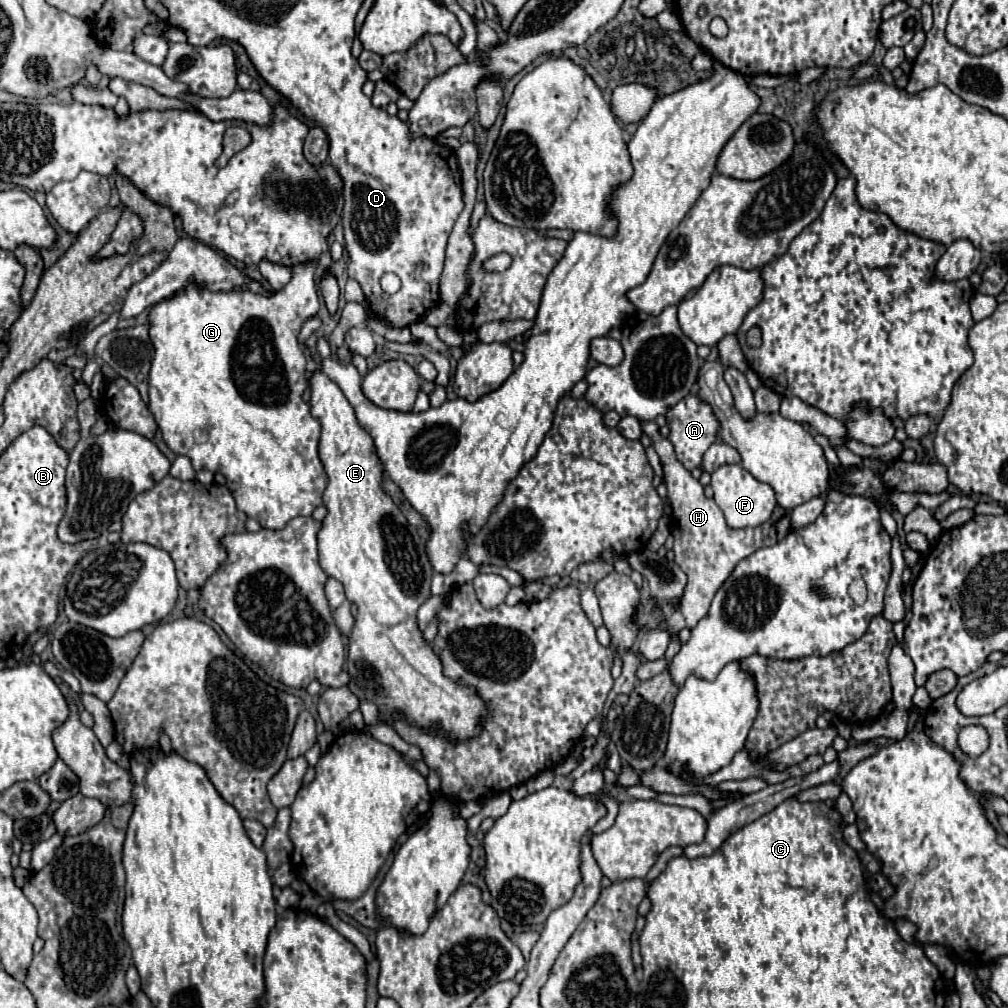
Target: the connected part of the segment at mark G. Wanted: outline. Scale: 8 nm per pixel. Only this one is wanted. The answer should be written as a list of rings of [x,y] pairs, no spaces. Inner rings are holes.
[[[318,259],[308,261],[306,265],[296,265],[292,267],[292,278],[288,281],[288,285],[274,293],[270,299],[266,295],[256,295],[252,291],[228,291],[228,293],[210,293],[204,287],[196,287],[190,285],[188,289],[184,289],[182,293],[176,293],[170,299],[160,301],[148,315],[150,321],[150,337],[154,343],[154,361],[150,367],[150,379],[148,379],[148,395],[150,395],[150,411],[162,431],[162,437],[166,441],[166,445],[176,453],[176,455],[186,455],[192,461],[192,467],[196,471],[200,469],[208,469],[212,473],[222,473],[226,477],[226,487],[230,489],[236,507],[240,511],[244,511],[250,519],[256,519],[264,529],[282,529],[286,527],[286,523],[294,517],[300,515],[312,515],[312,511],[316,507],[322,505],[322,493],[326,489],[328,477],[326,471],[318,459],[318,439],[320,439],[320,423],[318,419],[310,413],[310,403],[302,399],[302,393],[306,389],[306,379],[304,379],[304,371],[306,371],[306,355],[304,355],[304,347],[298,343],[298,333],[300,327],[304,325],[306,319],[314,317],[320,309],[318,303],[318,295],[316,295],[316,287],[314,287],[314,271],[318,267]]]

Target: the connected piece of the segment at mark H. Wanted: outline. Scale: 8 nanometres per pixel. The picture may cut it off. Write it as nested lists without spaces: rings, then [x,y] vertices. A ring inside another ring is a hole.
[[[640,421],[642,431],[652,439],[662,467],[664,467],[664,477],[666,477],[666,487],[668,487],[668,497],[672,503],[672,519],[670,519],[670,529],[674,535],[674,555],[676,563],[680,569],[688,575],[688,585],[686,593],[682,599],[680,609],[670,617],[670,631],[676,635],[682,627],[692,629],[706,613],[712,603],[714,593],[720,589],[720,585],[728,579],[732,569],[736,567],[738,561],[748,557],[760,547],[774,545],[780,539],[784,539],[790,533],[790,511],[784,507],[776,507],[772,513],[772,523],[764,523],[758,527],[746,527],[746,529],[732,529],[726,525],[724,515],[720,507],[714,503],[714,499],[706,497],[704,487],[678,463],[674,457],[674,447],[672,443],[658,433],[658,425],[654,421]]]

